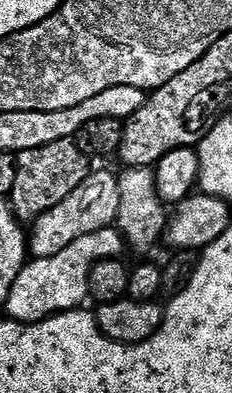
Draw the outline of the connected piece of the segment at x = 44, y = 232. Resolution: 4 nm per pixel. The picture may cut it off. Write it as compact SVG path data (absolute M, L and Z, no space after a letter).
M89 171L86 182L66 198L66 202L60 202L54 206L54 210L48 210L46 214L39 216L30 228L30 252L35 259L50 258L66 250L78 238L86 234L94 234L94 230L111 228L116 223L118 214L118 176L112 172Z

